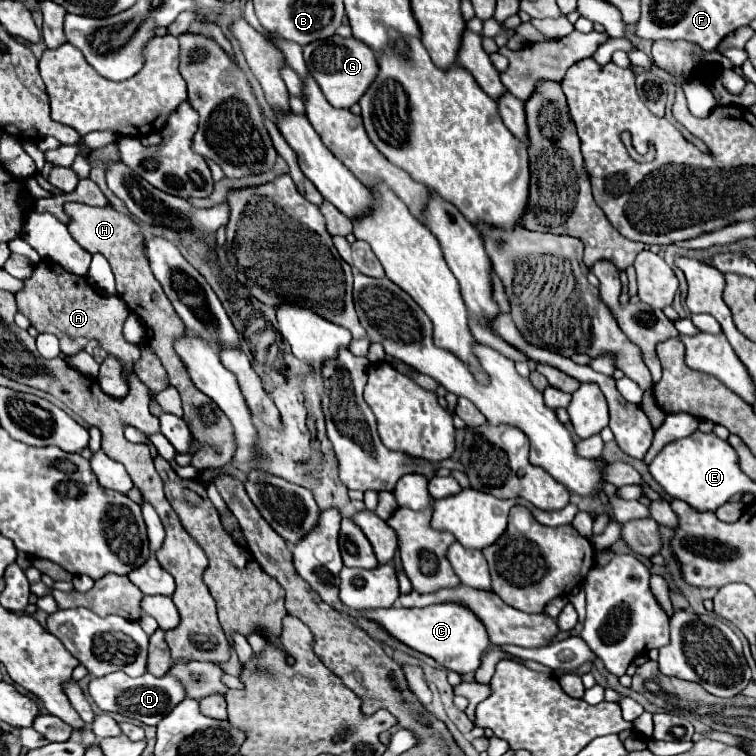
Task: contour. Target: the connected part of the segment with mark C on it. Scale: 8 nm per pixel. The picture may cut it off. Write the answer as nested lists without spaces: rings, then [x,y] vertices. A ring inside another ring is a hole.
[[[441,602],[441,604],[431,604],[425,608],[391,606],[391,608],[381,608],[375,612],[355,612],[349,608],[347,612],[353,616],[367,616],[371,620],[377,620],[391,636],[411,646],[413,650],[419,650],[435,658],[443,668],[455,670],[457,674],[475,672],[479,668],[479,658],[483,650],[489,646],[485,624],[475,616],[473,610],[457,602]]]

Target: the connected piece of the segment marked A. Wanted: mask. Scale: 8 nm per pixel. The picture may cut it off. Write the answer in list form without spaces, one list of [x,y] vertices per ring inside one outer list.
[[[41,260],[33,266],[33,274],[25,280],[25,288],[15,294],[19,312],[31,320],[31,326],[37,332],[53,332],[61,342],[61,352],[65,356],[75,356],[81,352],[89,340],[97,340],[101,348],[115,356],[123,364],[123,378],[133,372],[133,364],[141,358],[141,350],[135,344],[129,344],[121,330],[123,320],[127,318],[127,304],[119,296],[99,294],[83,276],[65,272],[59,264]]]

